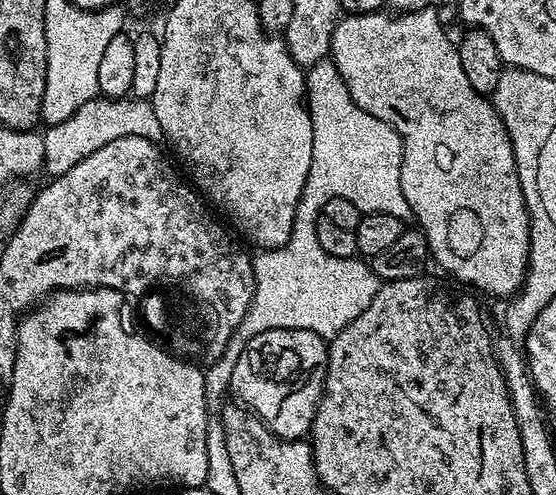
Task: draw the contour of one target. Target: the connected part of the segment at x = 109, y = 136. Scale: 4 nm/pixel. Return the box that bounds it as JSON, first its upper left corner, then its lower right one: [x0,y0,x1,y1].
[42,97,164,179]

